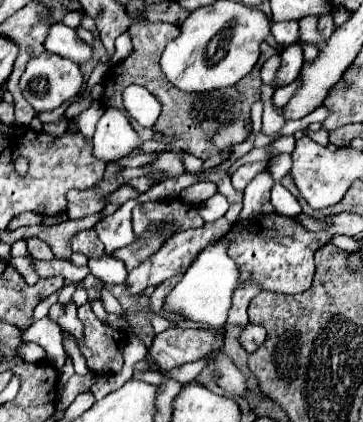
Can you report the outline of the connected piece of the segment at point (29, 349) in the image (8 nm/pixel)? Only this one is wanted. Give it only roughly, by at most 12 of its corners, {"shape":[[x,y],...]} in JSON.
{"shape":[[33,342],[19,348],[20,357],[38,363],[46,357],[44,349]]}

